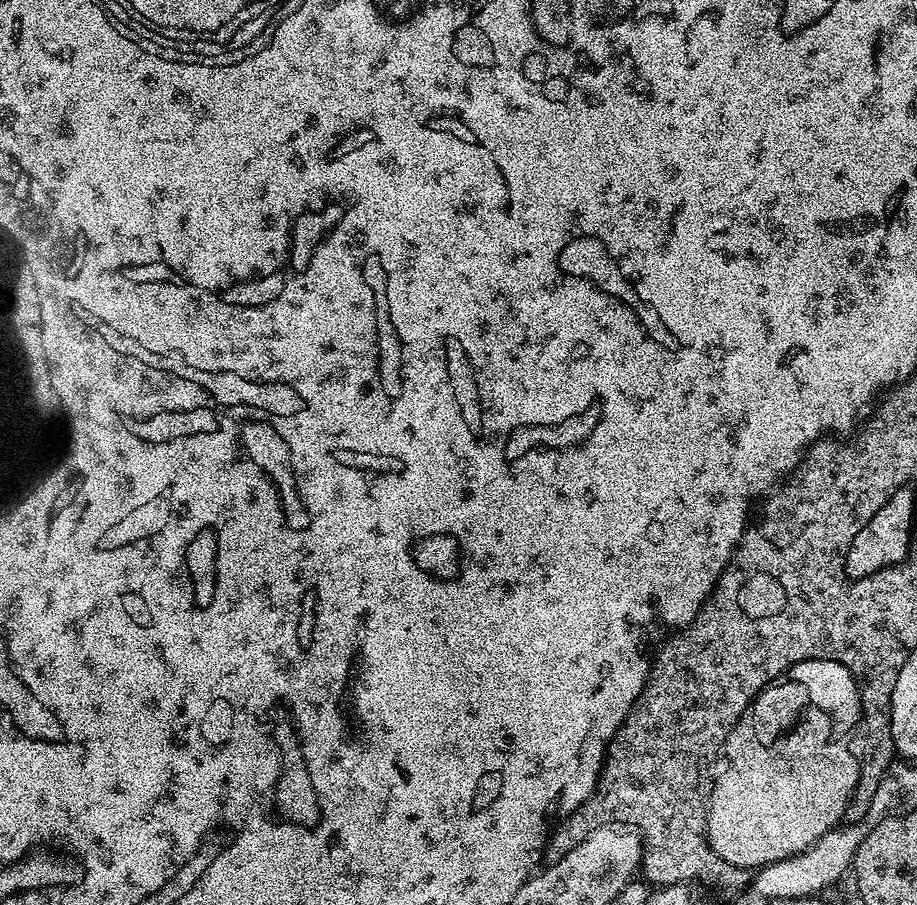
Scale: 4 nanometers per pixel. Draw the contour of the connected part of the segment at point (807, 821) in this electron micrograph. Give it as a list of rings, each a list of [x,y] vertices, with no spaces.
[[[803,660],[792,665],[783,676],[768,685],[763,692],[756,695],[755,700],[748,705],[748,709],[740,715],[738,722],[730,730],[722,749],[723,759],[728,759],[728,765],[724,769],[719,769],[714,783],[710,788],[708,798],[708,845],[727,864],[733,864],[735,868],[745,870],[759,870],[765,868],[767,864],[778,862],[782,858],[790,858],[794,854],[804,852],[811,844],[818,842],[822,834],[833,831],[845,819],[848,804],[852,801],[852,794],[856,791],[857,784],[860,783],[861,761],[852,757],[852,752],[844,744],[836,741],[836,732],[832,727],[836,720],[841,720],[844,724],[859,725],[862,720],[862,705],[860,702],[860,690],[856,686],[856,679],[852,677],[852,671],[845,664],[840,664],[837,660]]]

